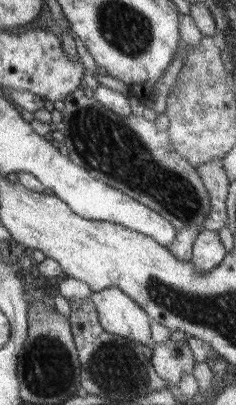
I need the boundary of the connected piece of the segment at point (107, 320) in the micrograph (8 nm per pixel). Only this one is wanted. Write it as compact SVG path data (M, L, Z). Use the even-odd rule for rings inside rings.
M113 286L100 292L91 292L89 299L103 331L141 345L152 345L149 316L118 288Z

